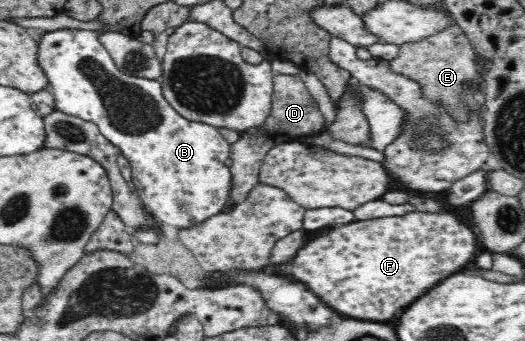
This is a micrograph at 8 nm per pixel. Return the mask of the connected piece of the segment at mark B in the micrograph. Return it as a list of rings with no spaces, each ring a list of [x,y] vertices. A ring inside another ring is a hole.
[[[89,30],[40,33],[38,63],[48,80],[46,89],[54,96],[55,110],[94,122],[100,133],[121,150],[131,166],[132,186],[161,224],[184,229],[219,214],[231,194],[231,171],[225,166],[230,158],[230,144],[214,126],[187,120],[179,114],[164,97],[161,82],[123,74],[98,35]]]

